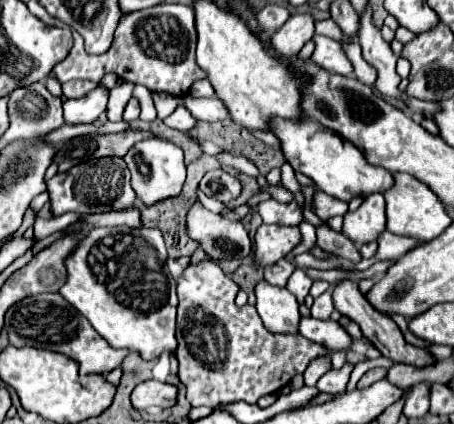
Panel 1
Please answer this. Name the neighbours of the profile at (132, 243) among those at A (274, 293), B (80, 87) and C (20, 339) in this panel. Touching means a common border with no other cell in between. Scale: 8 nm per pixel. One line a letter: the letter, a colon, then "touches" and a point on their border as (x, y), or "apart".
A: apart
B: apart
C: touches (91, 324)

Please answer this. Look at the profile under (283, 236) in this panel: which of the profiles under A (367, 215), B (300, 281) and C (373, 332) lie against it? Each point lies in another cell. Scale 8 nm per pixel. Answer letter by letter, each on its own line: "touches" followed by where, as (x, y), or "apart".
A: apart
B: apart
C: apart

